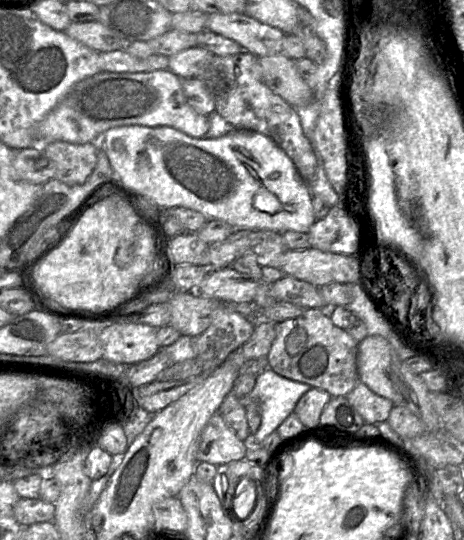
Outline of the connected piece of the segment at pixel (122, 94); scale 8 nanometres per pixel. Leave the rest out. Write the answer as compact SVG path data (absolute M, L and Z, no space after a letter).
M168 69L100 71L78 81L69 89L59 104L35 127L35 137L39 143L66 141L85 144L110 128L130 125L168 126L190 137L202 138L209 130L209 119L188 104L182 80Z

